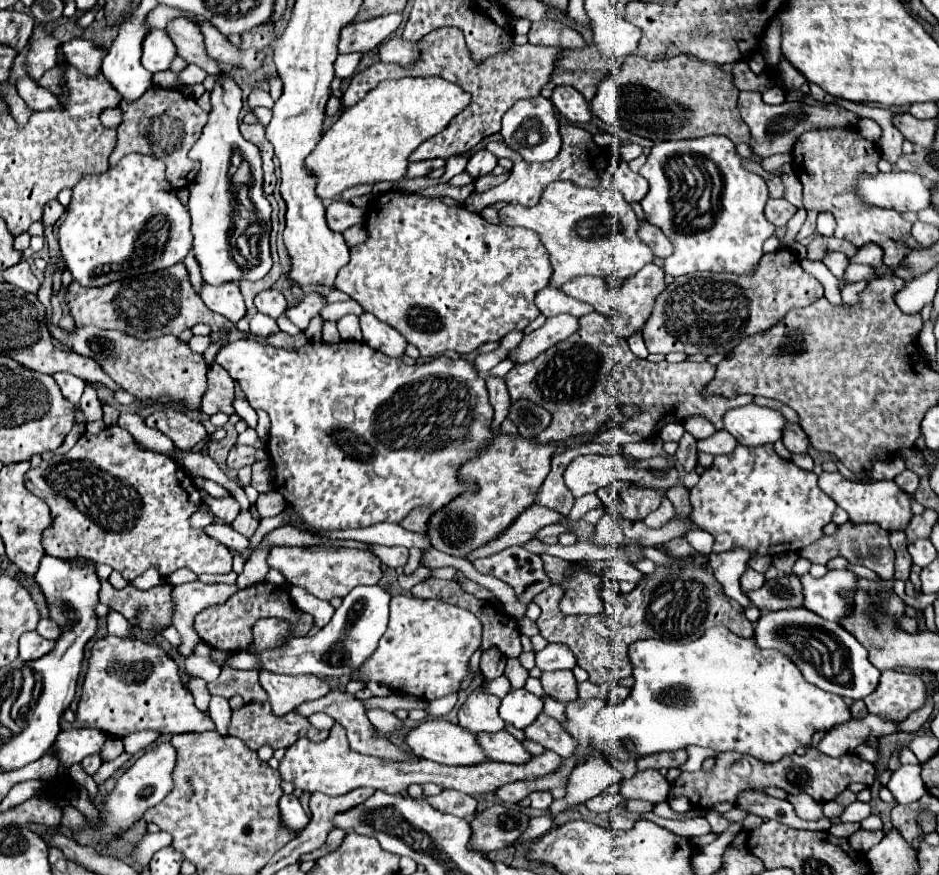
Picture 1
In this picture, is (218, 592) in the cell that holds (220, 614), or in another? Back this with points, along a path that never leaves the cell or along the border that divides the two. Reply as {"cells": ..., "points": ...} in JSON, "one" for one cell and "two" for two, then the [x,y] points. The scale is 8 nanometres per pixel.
{"cells":"two","points":[[202,640],[193,629],[195,617],[202,613],[203,609],[207,609],[207,607],[226,603],[228,598],[235,595],[240,589]]}

